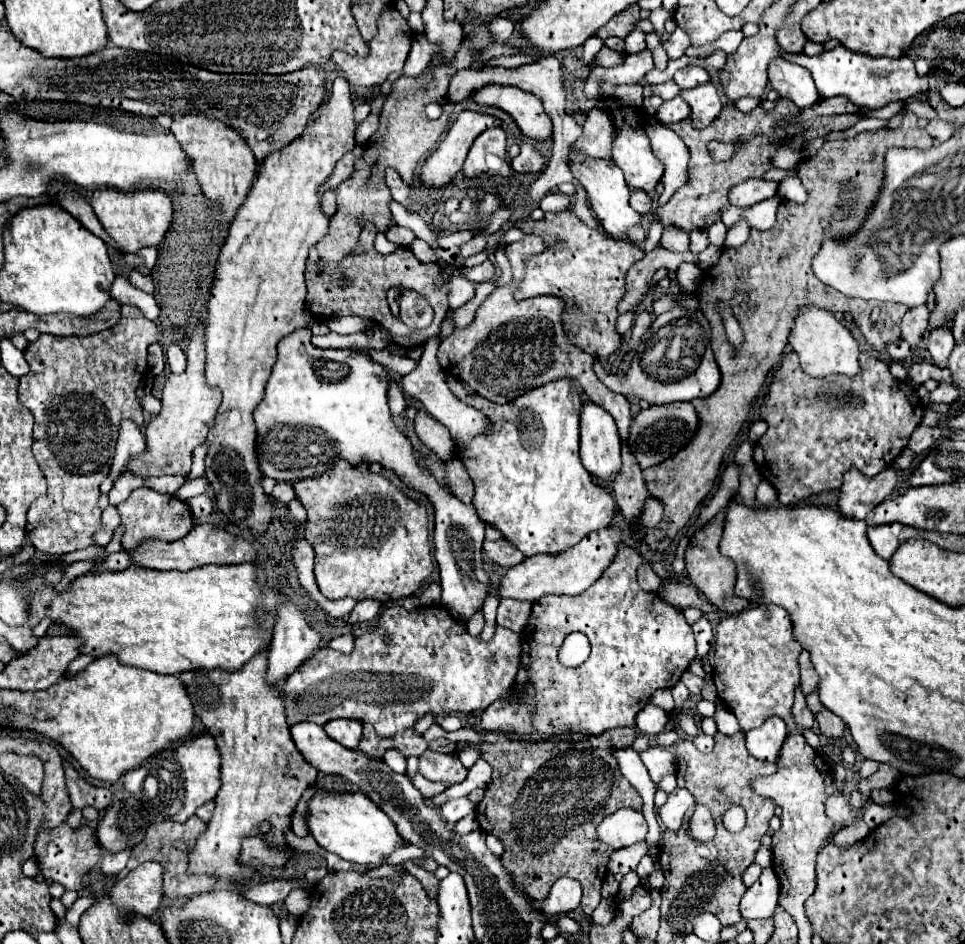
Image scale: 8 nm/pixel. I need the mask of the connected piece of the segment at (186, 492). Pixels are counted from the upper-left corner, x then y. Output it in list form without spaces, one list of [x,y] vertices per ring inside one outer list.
[[[201,476],[201,478],[193,478],[193,480],[187,480],[177,492],[175,496],[179,500],[189,500],[193,496],[199,496],[199,494],[209,494],[211,492],[211,484],[207,480],[207,476]]]

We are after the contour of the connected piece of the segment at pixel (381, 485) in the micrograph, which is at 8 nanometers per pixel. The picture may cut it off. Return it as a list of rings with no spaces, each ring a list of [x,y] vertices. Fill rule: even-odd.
[[[339,460],[321,476],[299,480],[293,484],[293,488],[309,516],[305,540],[315,550],[315,578],[323,596],[351,596],[355,600],[377,598],[387,604],[391,600],[413,596],[417,590],[421,590],[423,582],[427,582],[433,572],[427,508],[425,504],[405,496],[383,474],[373,474],[369,470],[369,462],[351,466],[347,460]]]

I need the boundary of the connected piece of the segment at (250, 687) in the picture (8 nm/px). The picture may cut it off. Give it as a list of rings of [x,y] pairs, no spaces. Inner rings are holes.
[[[267,652],[249,660],[239,672],[223,672],[223,670],[195,670],[183,672],[181,680],[185,680],[187,692],[195,706],[195,714],[207,726],[211,736],[217,740],[217,750],[221,754],[221,790],[215,798],[215,812],[207,830],[197,838],[191,854],[189,854],[189,874],[205,874],[215,878],[217,882],[227,882],[229,886],[251,886],[251,882],[259,876],[253,866],[241,862],[241,844],[247,836],[255,836],[269,844],[287,844],[285,832],[291,830],[291,814],[301,798],[301,794],[315,784],[317,770],[301,756],[297,746],[293,744],[289,726],[285,722],[283,700],[277,688],[267,688],[263,684],[263,672],[267,670]],[[269,822],[269,832],[263,834],[259,824]]]

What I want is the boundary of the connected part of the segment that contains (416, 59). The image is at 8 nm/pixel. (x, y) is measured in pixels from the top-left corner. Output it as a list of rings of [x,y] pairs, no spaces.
[[[415,36],[411,42],[411,52],[405,62],[403,74],[405,76],[419,76],[427,68],[427,64],[431,62],[431,54],[433,54],[431,44],[423,36]]]

